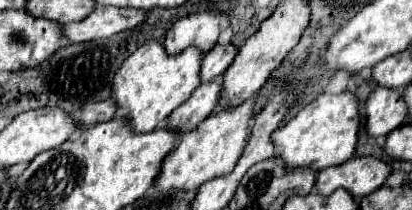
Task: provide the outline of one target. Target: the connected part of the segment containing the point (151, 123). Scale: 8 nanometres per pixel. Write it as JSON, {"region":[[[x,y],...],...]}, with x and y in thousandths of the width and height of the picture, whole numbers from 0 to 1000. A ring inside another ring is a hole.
{"region":[[[362,190],[347,219],[337,219],[313,276],[303,276],[294,324],[279,343],[269,381],[269,467],[279,476],[284,514],[303,533],[303,562],[328,629],[367,629],[386,610],[400,581],[400,562],[430,505],[439,505],[488,400],[483,314],[488,248],[478,229],[454,229],[434,267],[415,276],[405,267],[396,210]]]}

